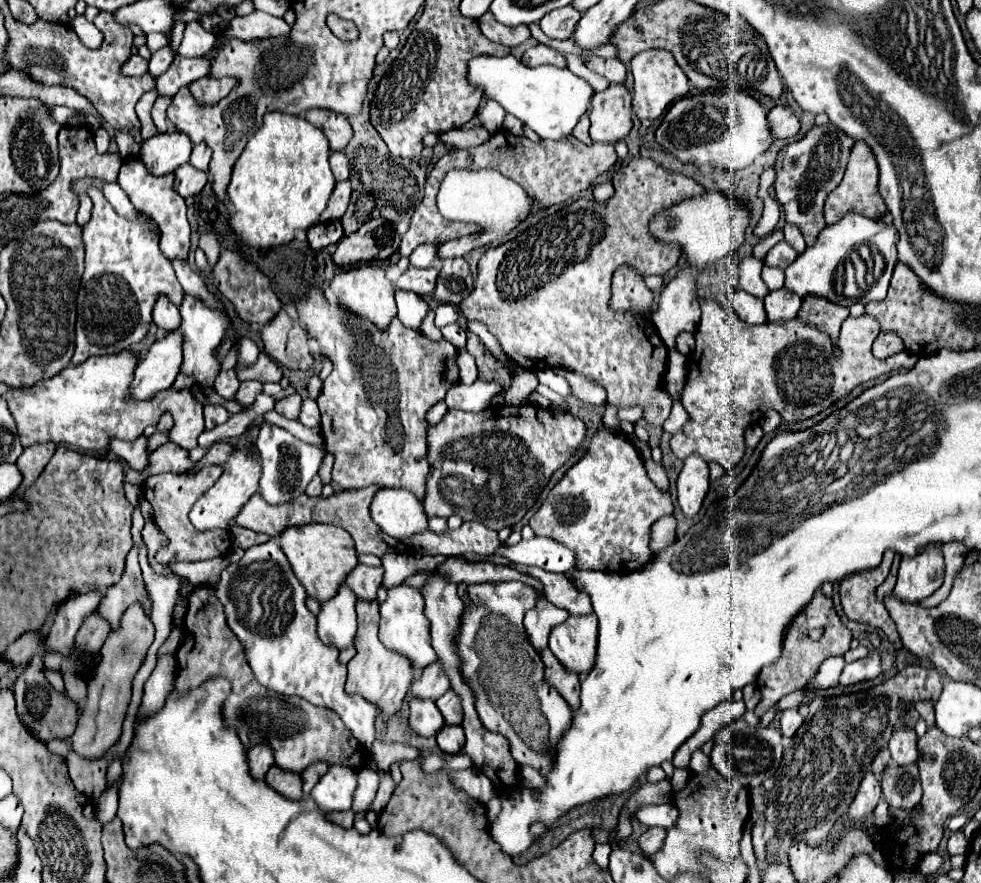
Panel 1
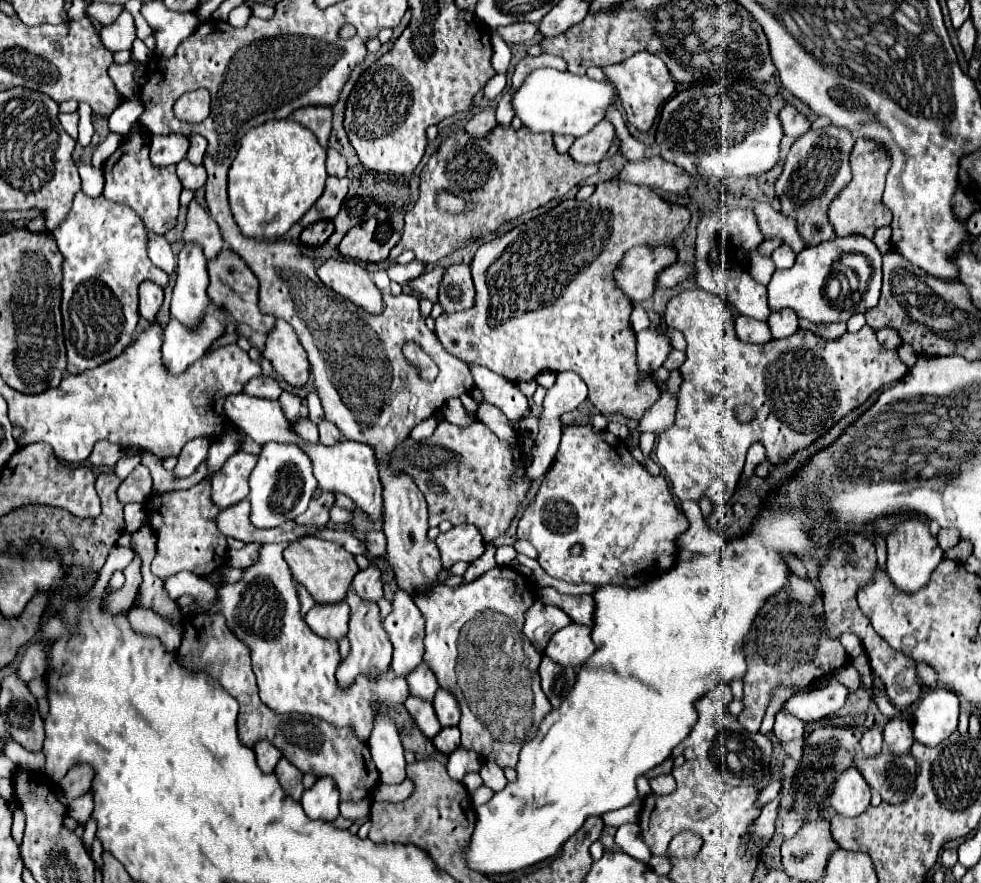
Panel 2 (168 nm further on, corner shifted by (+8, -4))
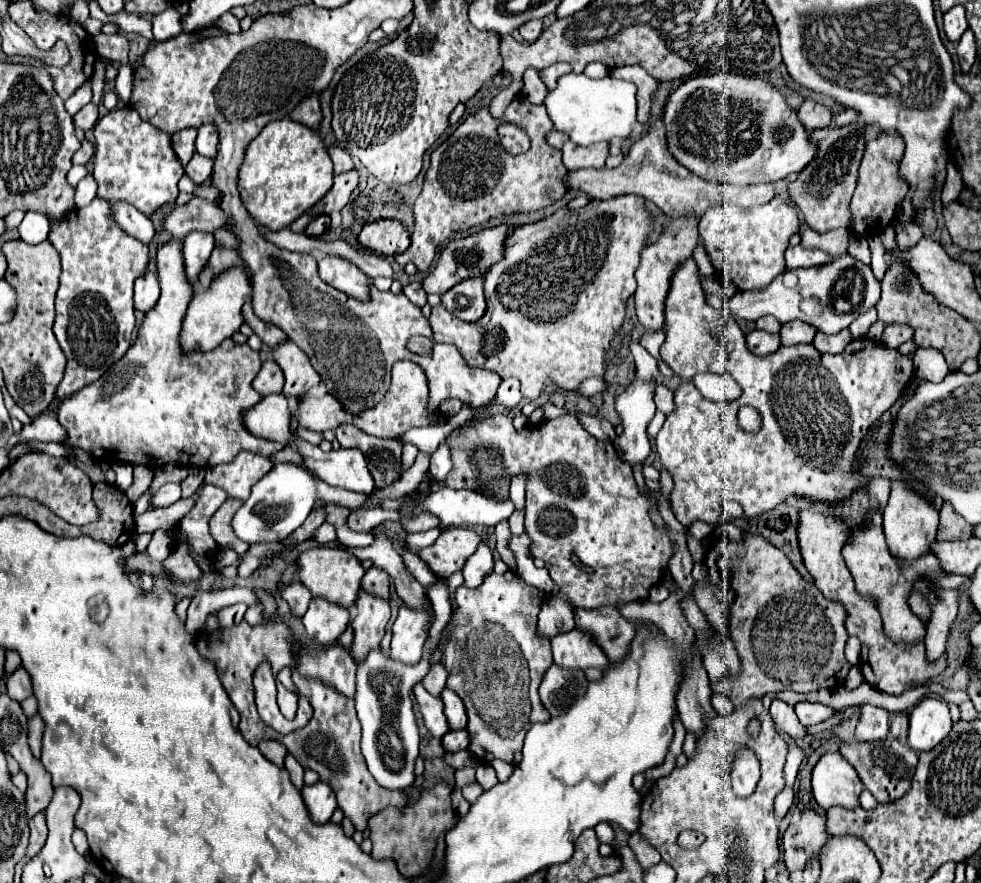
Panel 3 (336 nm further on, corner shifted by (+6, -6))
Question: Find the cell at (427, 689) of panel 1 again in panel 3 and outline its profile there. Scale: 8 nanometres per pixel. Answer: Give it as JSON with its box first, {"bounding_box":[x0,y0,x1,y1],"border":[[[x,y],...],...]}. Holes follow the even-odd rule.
{"bounding_box":[422,663,448,695],"border":[[[434,663],[430,667],[430,673],[422,679],[422,685],[426,687],[426,691],[430,691],[430,695],[442,695],[442,691],[446,689],[446,679],[448,679],[448,671],[444,669],[444,665]]]}

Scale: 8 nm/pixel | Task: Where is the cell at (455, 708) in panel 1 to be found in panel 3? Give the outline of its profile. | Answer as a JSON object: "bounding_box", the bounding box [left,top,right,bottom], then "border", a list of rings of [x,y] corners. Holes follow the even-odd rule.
{"bounding_box":[442,689,468,729],"border":[[[448,689],[442,693],[442,701],[444,701],[444,711],[448,717],[450,729],[466,729],[468,717],[466,717],[466,707],[462,699],[452,689]]]}

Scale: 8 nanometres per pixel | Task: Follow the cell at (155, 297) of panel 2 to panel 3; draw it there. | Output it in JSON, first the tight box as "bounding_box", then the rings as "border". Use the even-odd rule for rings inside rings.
{"bounding_box":[134,271,160,313],"border":[[[146,271],[144,275],[136,279],[136,287],[134,287],[134,307],[136,309],[140,309],[142,313],[148,313],[158,301],[158,295],[160,295],[160,285],[154,273]]]}

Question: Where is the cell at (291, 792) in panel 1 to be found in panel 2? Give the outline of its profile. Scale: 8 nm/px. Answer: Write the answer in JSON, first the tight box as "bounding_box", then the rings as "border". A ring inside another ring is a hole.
{"bounding_box":[274,757,304,801],"border":[[[284,757],[278,761],[276,769],[274,769],[274,775],[278,777],[278,783],[280,787],[286,791],[288,797],[292,797],[294,801],[300,801],[302,793],[304,793],[304,787],[302,787],[302,773],[292,765],[288,763]]]}

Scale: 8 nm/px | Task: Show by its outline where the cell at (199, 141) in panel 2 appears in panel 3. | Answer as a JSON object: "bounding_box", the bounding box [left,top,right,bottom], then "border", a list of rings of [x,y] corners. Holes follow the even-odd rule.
{"bounding_box":[196,125,218,159],"border":[[[202,125],[198,129],[196,137],[196,151],[200,155],[206,155],[210,159],[216,157],[216,147],[218,147],[218,129],[216,125]]]}

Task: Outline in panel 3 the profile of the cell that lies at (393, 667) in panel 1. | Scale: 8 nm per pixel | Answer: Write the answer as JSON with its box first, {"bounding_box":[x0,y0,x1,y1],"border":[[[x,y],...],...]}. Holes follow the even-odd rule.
{"bounding_box":[352,591,390,659],"border":[[[360,591],[356,607],[358,615],[352,621],[354,627],[352,657],[362,659],[366,651],[380,647],[380,641],[384,637],[384,627],[390,621],[390,603],[366,591]]]}

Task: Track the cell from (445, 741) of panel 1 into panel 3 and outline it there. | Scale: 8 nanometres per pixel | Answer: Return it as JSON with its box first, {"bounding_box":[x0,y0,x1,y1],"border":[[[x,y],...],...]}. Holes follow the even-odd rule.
{"bounding_box":[442,729,470,753],"border":[[[462,729],[462,731],[448,731],[448,733],[442,737],[442,745],[444,745],[444,749],[450,751],[450,753],[468,749],[468,745],[470,745],[468,731],[466,731],[466,729]]]}

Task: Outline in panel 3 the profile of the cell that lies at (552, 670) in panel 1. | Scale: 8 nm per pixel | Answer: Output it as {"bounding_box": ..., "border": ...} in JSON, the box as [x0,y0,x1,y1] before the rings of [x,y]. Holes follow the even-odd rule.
{"bounding_box":[540,665,588,717],"border":[[[552,665],[540,683],[540,699],[552,717],[560,717],[570,709],[570,703],[584,697],[588,679],[584,671],[570,671]]]}

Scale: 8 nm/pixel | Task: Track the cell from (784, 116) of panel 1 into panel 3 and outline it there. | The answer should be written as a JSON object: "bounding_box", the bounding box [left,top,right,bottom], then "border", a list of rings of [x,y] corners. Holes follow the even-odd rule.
{"bounding_box":[798,99,834,131],"border":[[[812,99],[804,101],[802,107],[798,109],[798,117],[802,119],[804,127],[808,131],[814,131],[814,129],[820,129],[820,127],[828,127],[834,119],[832,111],[820,103],[814,103]]]}

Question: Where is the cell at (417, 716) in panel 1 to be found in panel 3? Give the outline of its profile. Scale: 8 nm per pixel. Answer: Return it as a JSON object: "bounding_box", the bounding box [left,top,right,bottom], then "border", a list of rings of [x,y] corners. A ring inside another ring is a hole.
{"bounding_box":[414,683,450,739],"border":[[[418,683],[414,687],[414,695],[416,695],[416,701],[420,705],[420,713],[424,715],[424,723],[428,727],[428,731],[434,737],[442,739],[448,733],[448,729],[450,729],[448,727],[448,721],[446,721],[446,715],[444,715],[444,703],[442,703],[442,699],[430,695],[422,687],[422,683]]]}

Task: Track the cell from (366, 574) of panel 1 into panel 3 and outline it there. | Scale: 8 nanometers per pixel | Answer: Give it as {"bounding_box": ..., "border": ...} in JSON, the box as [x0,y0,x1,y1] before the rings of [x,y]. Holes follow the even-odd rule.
{"bounding_box":[362,567,390,599],"border":[[[370,567],[362,579],[362,589],[370,595],[378,595],[380,599],[388,599],[390,575],[380,567]]]}

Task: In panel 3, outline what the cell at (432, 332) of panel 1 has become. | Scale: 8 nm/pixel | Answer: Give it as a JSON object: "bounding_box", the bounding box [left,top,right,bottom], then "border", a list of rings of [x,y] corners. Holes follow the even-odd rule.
{"bounding_box":[402,281,426,307],"border":[[[420,281],[408,283],[408,285],[402,289],[402,293],[404,293],[412,303],[416,303],[418,307],[424,307],[424,305],[426,305],[426,291],[422,289],[422,283],[420,283]]]}

